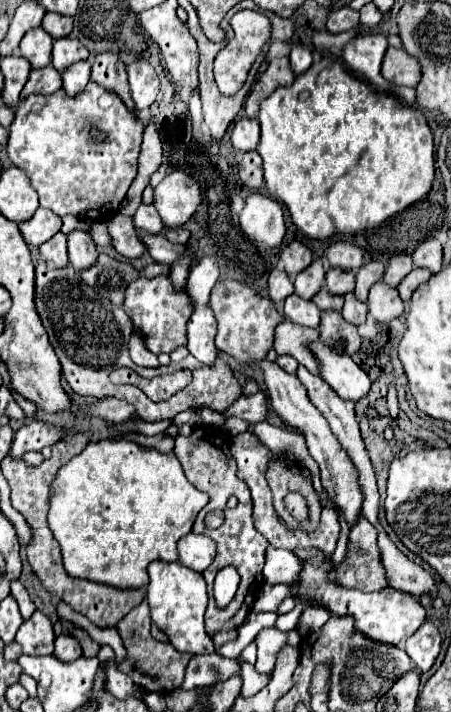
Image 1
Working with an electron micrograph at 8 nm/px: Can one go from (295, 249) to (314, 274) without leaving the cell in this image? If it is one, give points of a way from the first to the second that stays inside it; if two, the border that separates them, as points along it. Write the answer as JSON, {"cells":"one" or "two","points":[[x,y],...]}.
{"cells":"two","points":[[293,279],[295,279],[295,277],[300,272],[302,272],[302,270],[305,270],[311,264],[313,258]]}

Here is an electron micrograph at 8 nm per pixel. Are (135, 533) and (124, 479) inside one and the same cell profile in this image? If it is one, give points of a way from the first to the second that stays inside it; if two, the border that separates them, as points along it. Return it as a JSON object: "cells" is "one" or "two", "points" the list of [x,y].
{"cells":"one","points":[[143,517]]}

